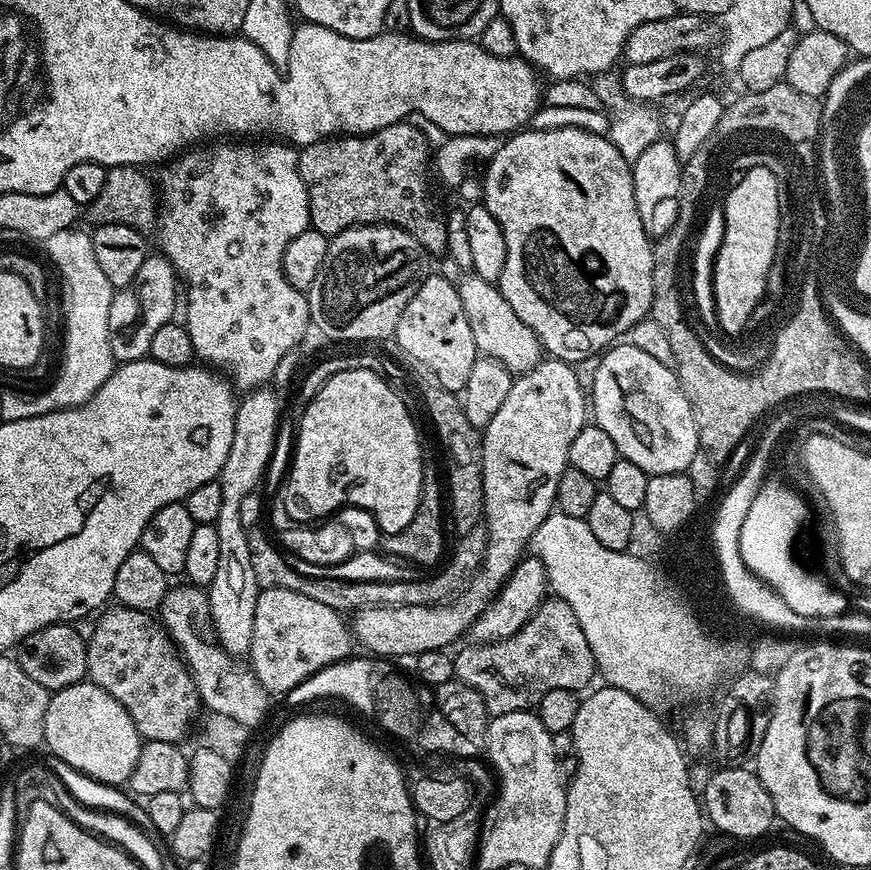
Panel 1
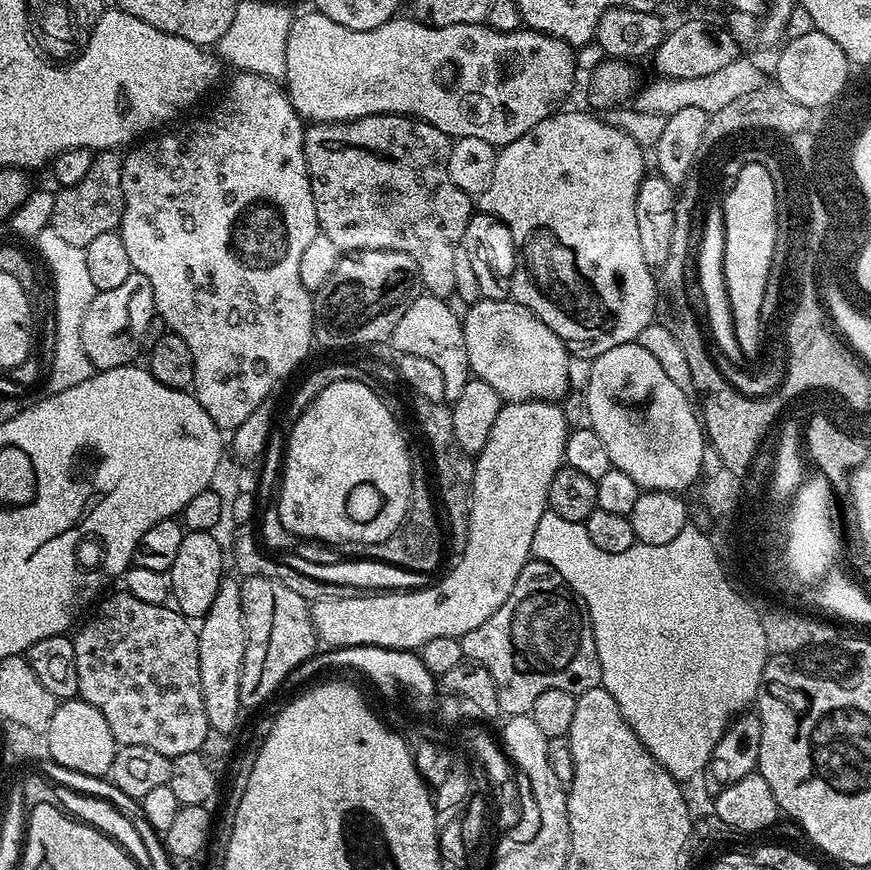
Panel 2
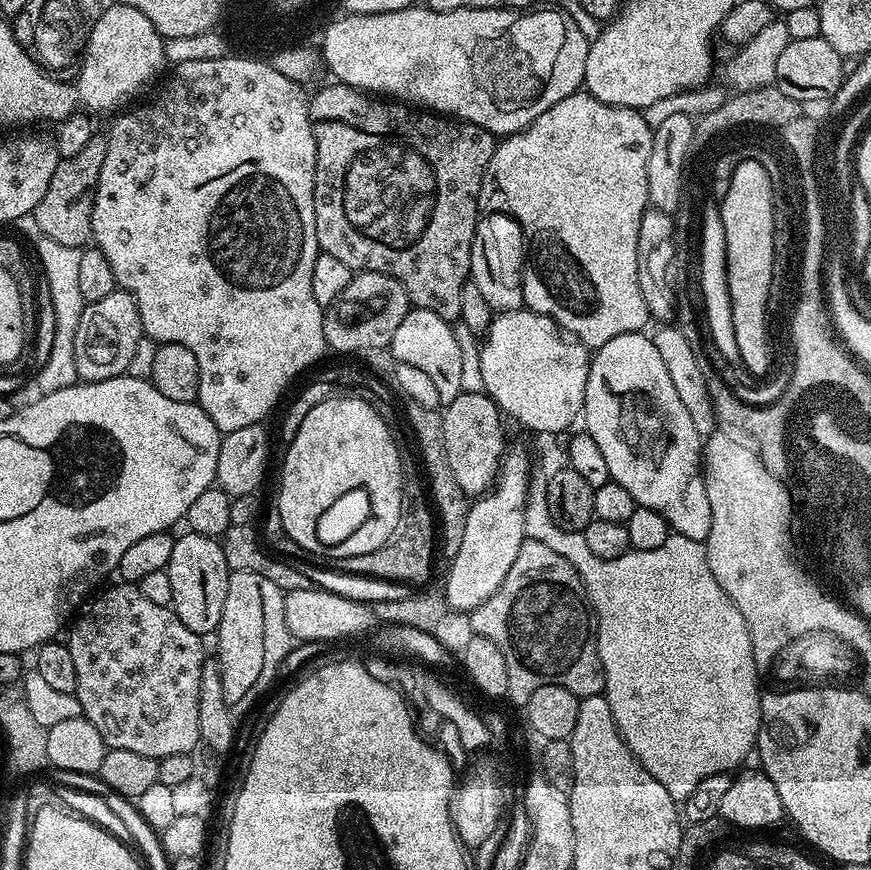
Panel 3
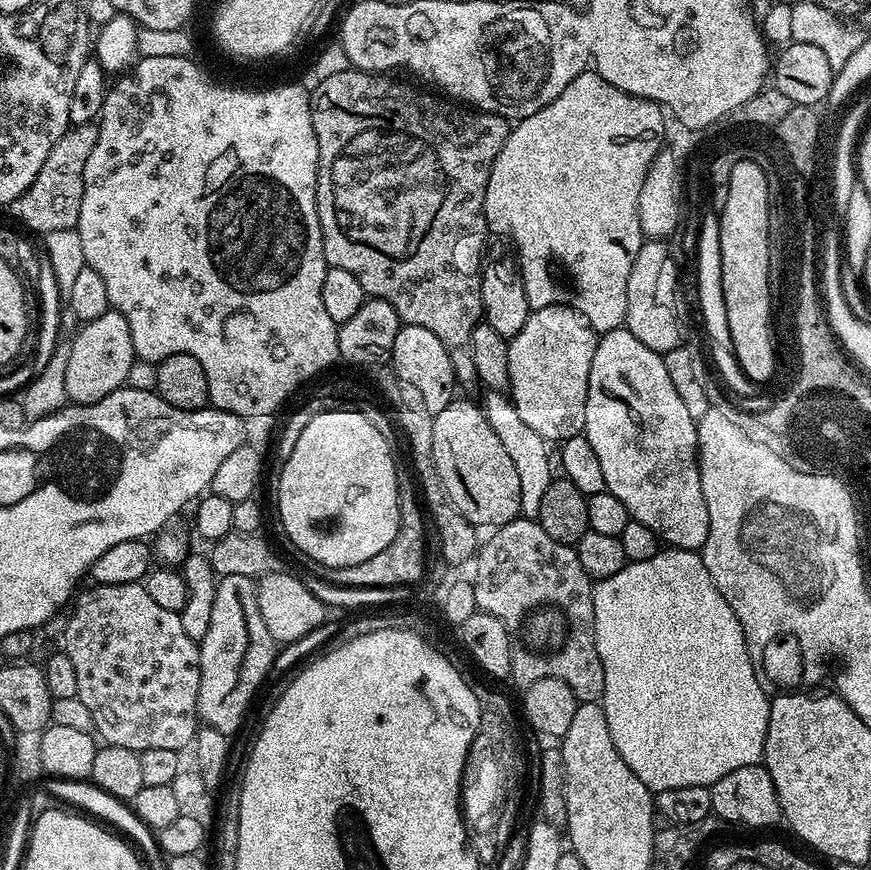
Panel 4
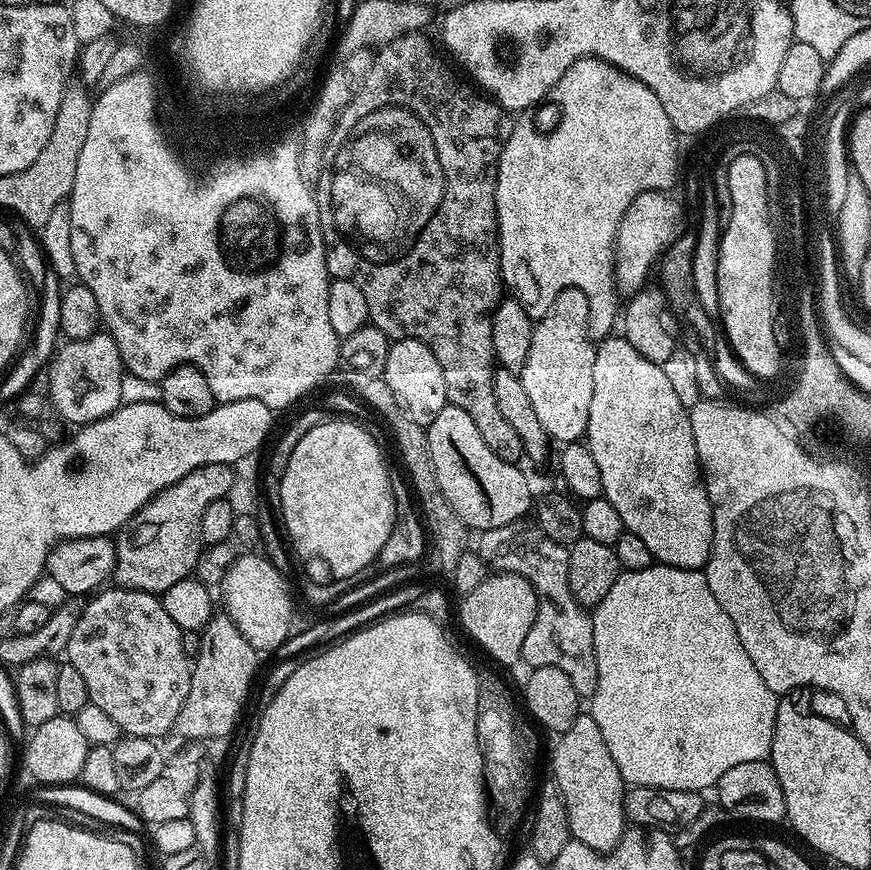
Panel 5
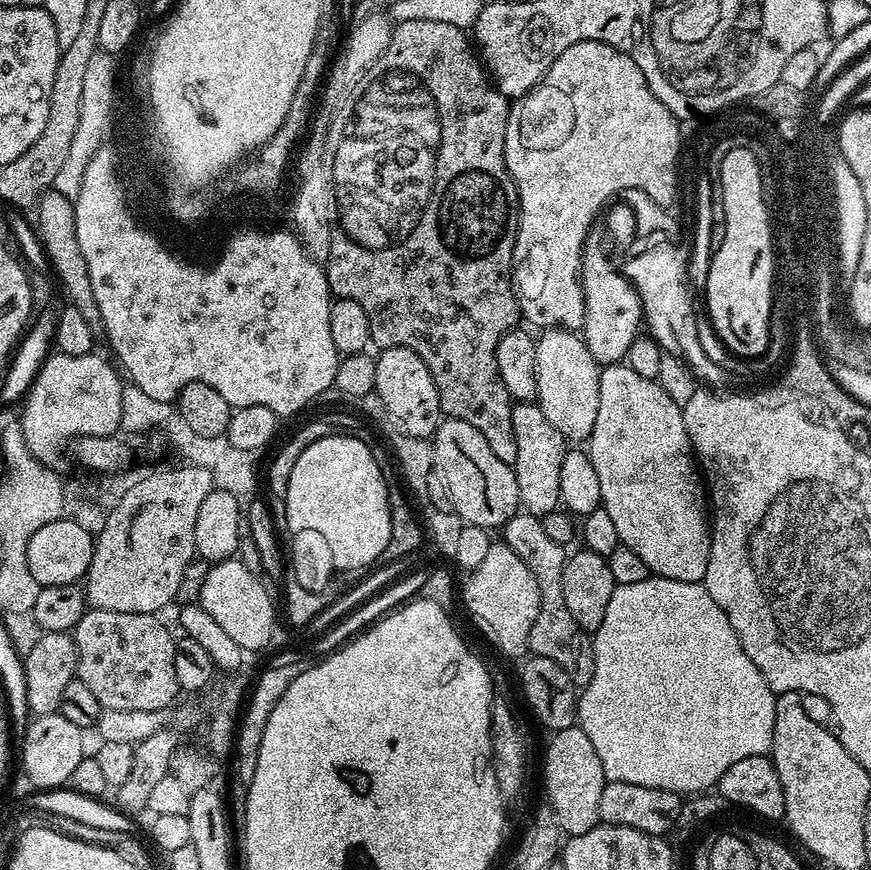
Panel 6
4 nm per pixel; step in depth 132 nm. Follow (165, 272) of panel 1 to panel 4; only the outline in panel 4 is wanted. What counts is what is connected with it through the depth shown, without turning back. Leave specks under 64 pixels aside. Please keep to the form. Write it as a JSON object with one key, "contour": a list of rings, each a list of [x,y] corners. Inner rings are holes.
{"contour":[[[110,310],[99,318],[83,321],[79,327],[76,337],[70,340],[70,358],[66,358],[66,394],[71,403],[93,404],[106,398],[106,394],[125,387],[130,366],[138,357],[130,342],[130,326],[126,326],[126,318],[122,318],[122,314]]]}

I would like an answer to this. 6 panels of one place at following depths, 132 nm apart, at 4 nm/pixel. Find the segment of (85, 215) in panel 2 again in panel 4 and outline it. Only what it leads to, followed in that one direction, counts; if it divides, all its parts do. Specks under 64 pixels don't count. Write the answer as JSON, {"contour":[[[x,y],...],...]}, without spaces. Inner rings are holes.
{"contour":[[[99,123],[73,124],[68,131],[54,142],[50,154],[46,154],[46,162],[42,162],[42,170],[34,182],[20,195],[14,205],[14,211],[20,220],[32,232],[43,234],[54,230],[70,230],[78,222],[78,210],[82,210],[82,186],[86,158],[90,158],[90,150],[94,150],[94,142],[98,142]]]}

